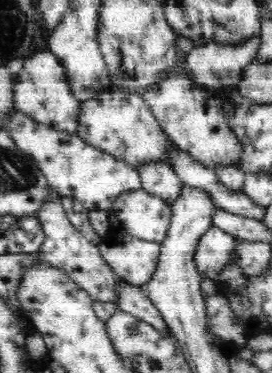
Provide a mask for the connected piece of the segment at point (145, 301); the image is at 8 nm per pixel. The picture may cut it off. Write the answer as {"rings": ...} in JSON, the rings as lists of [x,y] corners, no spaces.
{"rings":[[[119,281],[116,296],[116,304],[121,311],[128,312],[133,316],[151,324],[161,333],[169,333],[168,326],[162,314],[149,300],[144,287],[138,287],[125,281]]]}

